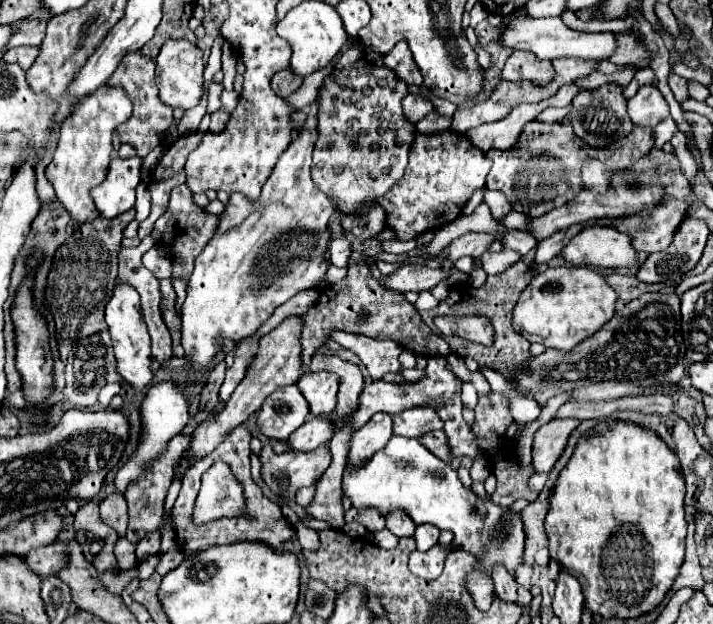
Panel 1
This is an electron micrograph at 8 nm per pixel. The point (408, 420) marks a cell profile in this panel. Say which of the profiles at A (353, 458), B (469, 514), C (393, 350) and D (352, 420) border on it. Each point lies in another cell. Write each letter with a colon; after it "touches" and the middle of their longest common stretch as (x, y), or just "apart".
A: touches (392, 425)
B: touches (404, 437)
C: apart
D: touches (415, 406)

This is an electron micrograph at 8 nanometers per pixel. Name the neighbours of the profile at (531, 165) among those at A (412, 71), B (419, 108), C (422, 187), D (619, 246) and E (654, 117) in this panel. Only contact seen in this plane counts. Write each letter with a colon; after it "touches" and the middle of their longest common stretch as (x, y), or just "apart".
A: apart
B: apart
C: touches (490, 167)
D: apart
E: touches (643, 127)

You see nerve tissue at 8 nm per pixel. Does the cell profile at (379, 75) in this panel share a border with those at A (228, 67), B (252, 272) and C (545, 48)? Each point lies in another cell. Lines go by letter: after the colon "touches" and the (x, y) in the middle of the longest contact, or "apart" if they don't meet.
A: apart
B: touches (312, 161)
C: apart

